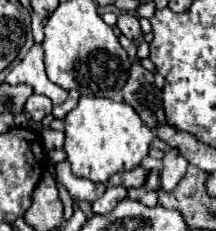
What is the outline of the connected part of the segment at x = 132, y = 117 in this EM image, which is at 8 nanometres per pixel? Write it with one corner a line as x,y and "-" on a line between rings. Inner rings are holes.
81,96
77,106
63,118
63,124
63,150
67,154
67,162
75,176
91,182
107,182
113,174
139,166
155,138
153,130
143,126
143,120
127,102
115,102
109,98

